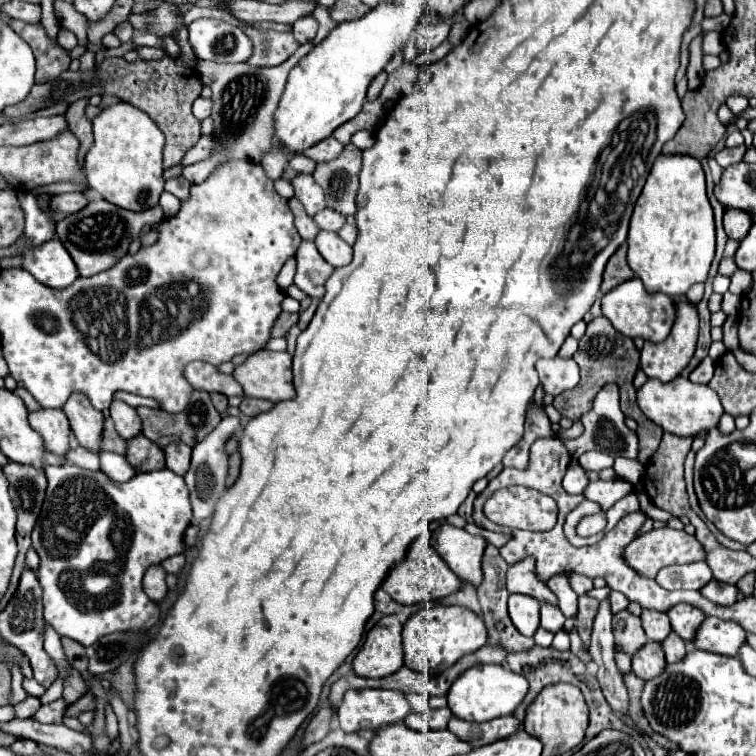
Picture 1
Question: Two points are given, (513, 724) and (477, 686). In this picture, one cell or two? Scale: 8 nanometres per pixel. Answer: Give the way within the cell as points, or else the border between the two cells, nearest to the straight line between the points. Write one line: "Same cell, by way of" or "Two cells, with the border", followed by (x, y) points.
Two cells, with the border (452, 716), (458, 717), (463, 721), (486, 723), (487, 721), (498, 719), (499, 717), (515, 715)

